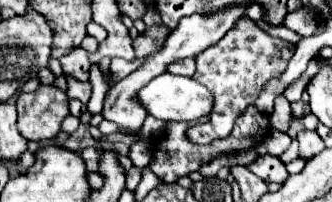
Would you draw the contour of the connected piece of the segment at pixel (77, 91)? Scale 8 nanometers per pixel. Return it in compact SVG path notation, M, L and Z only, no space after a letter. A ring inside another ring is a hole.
M67 79L67 83L69 83L69 89L67 89L69 97L79 99L83 103L89 101L89 81L83 83L83 81L77 81L77 79Z

